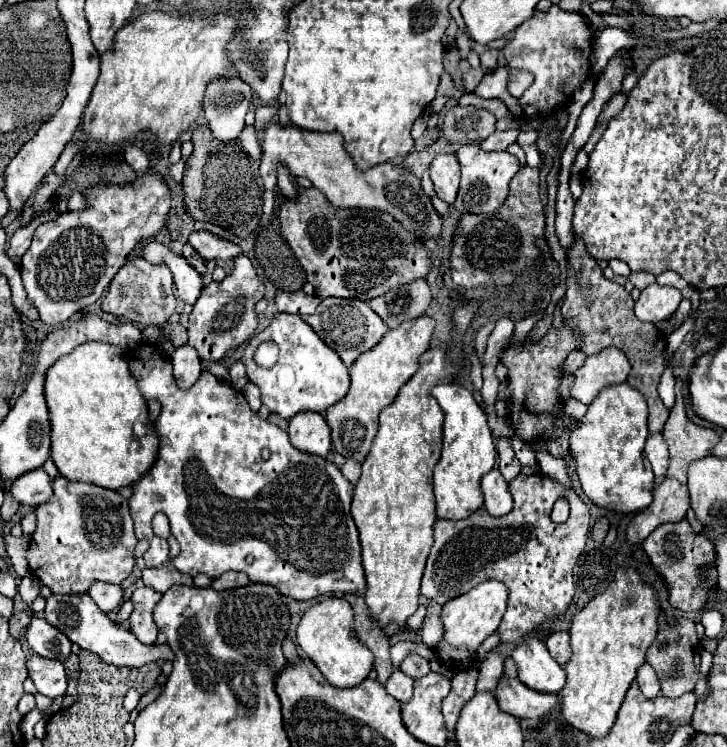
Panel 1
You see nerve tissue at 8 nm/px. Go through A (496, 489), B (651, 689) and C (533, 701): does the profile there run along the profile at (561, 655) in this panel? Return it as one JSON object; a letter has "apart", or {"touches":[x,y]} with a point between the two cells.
{"A":"apart","B":"apart","C":"apart"}

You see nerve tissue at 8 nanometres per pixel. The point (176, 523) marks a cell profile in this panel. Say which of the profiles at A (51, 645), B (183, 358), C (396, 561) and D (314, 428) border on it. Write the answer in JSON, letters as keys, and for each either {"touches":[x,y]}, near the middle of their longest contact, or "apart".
{"A":"apart","B":{"touches":[175,379]},"C":{"touches":[358,540]},"D":{"touches":[300,450]}}

